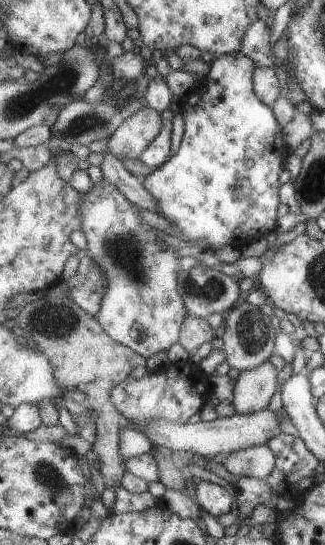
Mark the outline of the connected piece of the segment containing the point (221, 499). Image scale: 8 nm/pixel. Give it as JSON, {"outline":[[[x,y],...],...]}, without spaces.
{"outline":[[[193,478],[197,485],[195,497],[200,505],[216,518],[231,513],[235,507],[235,497],[221,485]]]}

